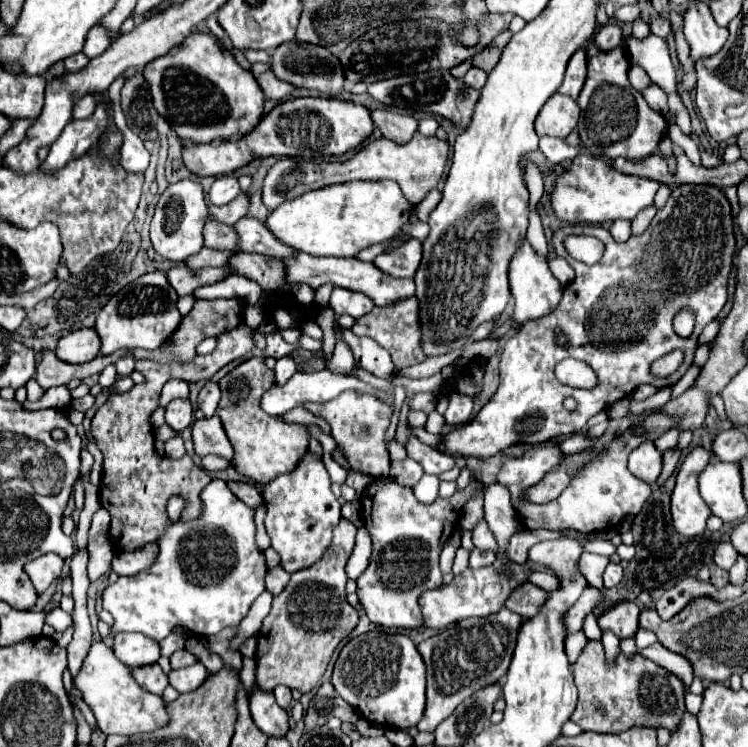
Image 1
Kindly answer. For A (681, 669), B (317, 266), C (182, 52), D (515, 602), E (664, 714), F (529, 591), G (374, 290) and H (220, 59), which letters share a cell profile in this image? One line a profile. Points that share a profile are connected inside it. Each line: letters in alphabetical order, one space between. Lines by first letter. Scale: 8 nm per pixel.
A
B G
C H
D F
E

